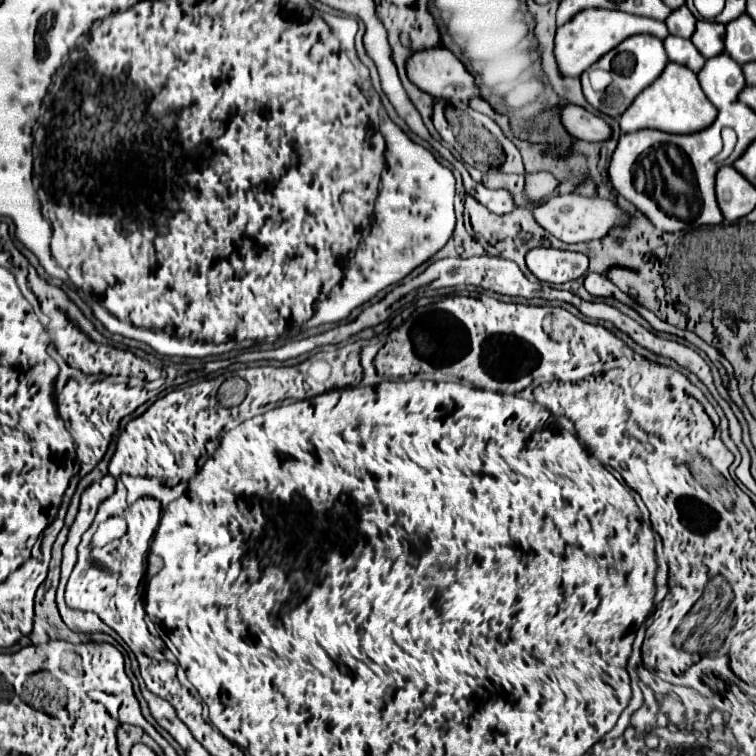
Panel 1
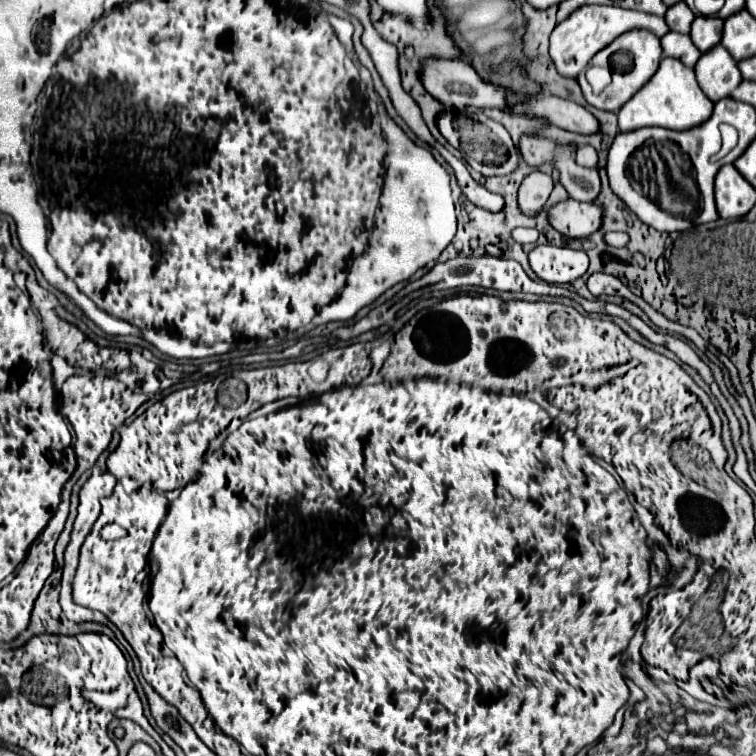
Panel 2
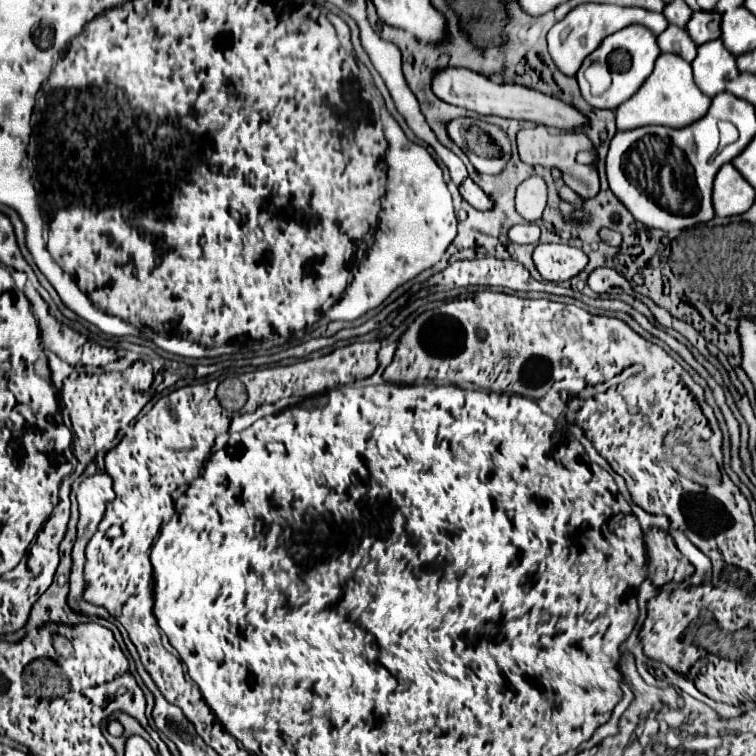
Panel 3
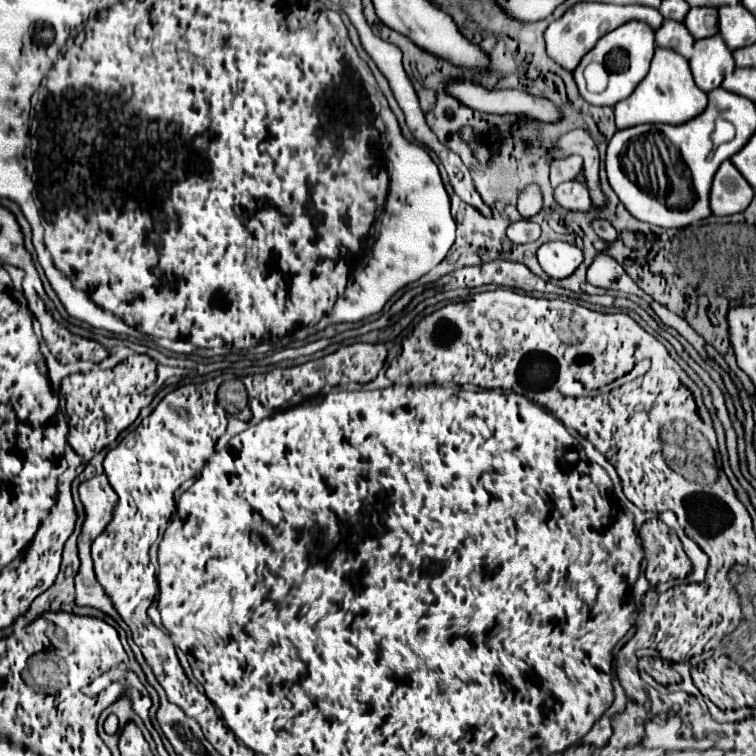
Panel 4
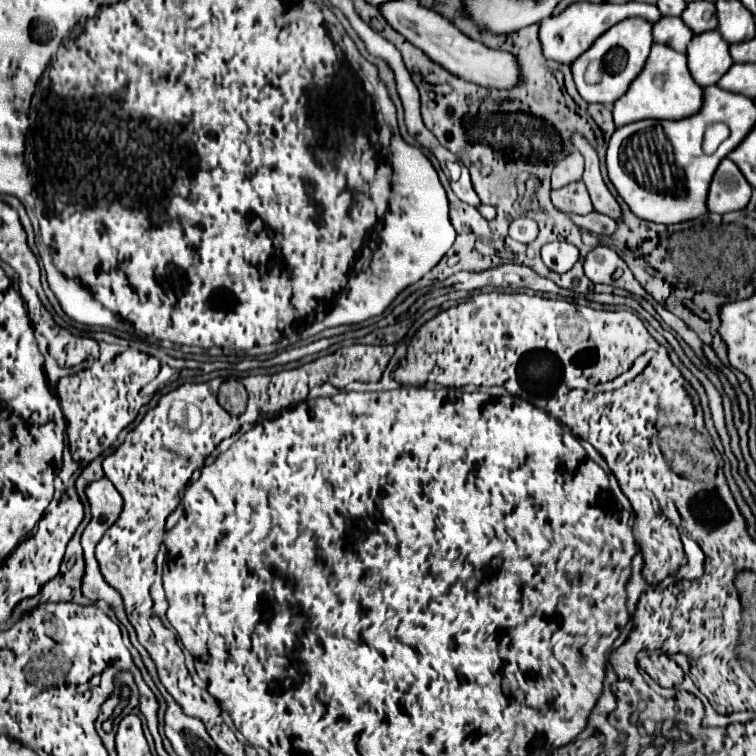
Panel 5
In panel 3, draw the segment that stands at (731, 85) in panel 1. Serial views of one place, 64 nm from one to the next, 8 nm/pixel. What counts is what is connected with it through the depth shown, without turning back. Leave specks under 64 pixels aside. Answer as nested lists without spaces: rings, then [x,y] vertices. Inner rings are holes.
[[[712,40],[712,44],[698,48],[692,68],[698,88],[710,98],[724,92],[726,84],[740,74],[736,68],[736,58],[724,48],[722,40]]]

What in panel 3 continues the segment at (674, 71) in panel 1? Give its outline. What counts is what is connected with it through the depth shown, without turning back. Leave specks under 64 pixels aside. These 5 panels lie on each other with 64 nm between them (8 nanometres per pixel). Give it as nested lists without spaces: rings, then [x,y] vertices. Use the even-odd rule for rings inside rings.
[[[660,54],[660,60],[656,60],[652,76],[648,76],[648,80],[640,86],[640,92],[636,92],[632,100],[626,100],[616,110],[616,122],[618,130],[632,130],[650,124],[684,128],[700,120],[700,116],[708,112],[708,108],[710,108],[710,98],[704,96],[700,88],[696,88],[692,66],[686,60],[680,60],[680,56],[676,54]]]

